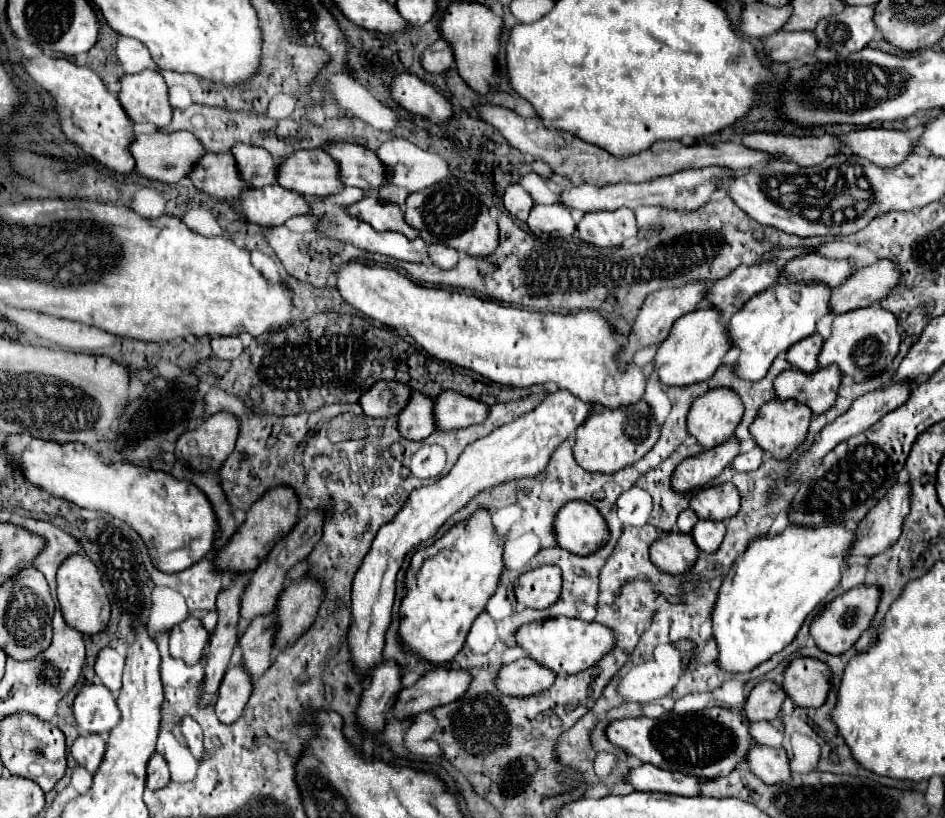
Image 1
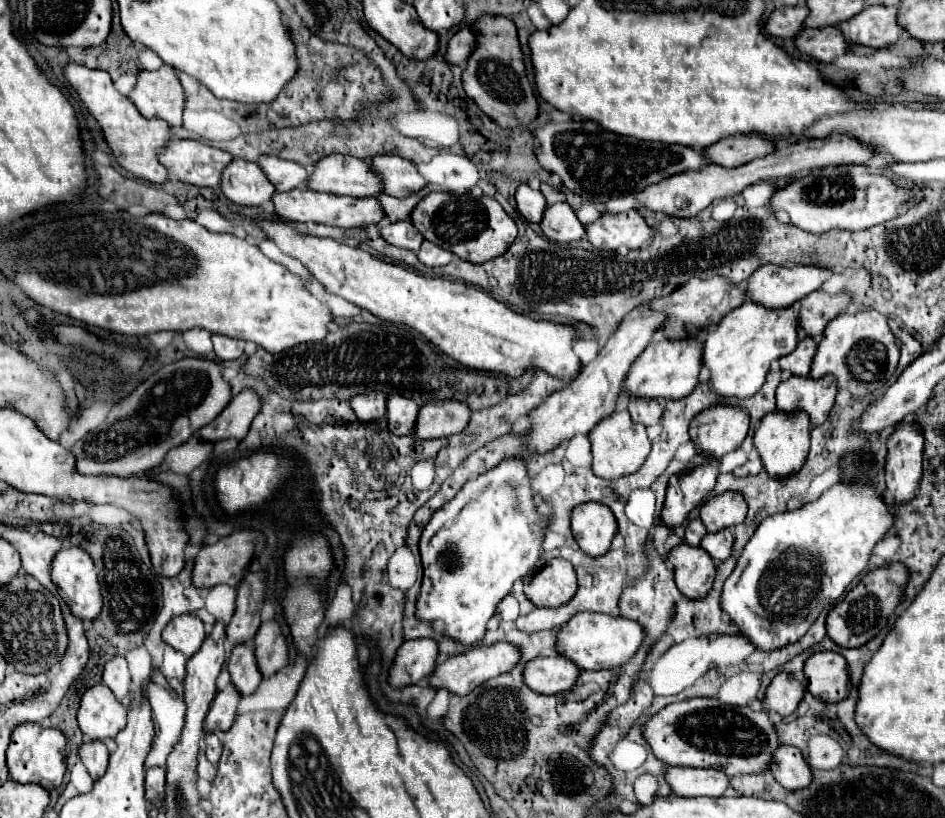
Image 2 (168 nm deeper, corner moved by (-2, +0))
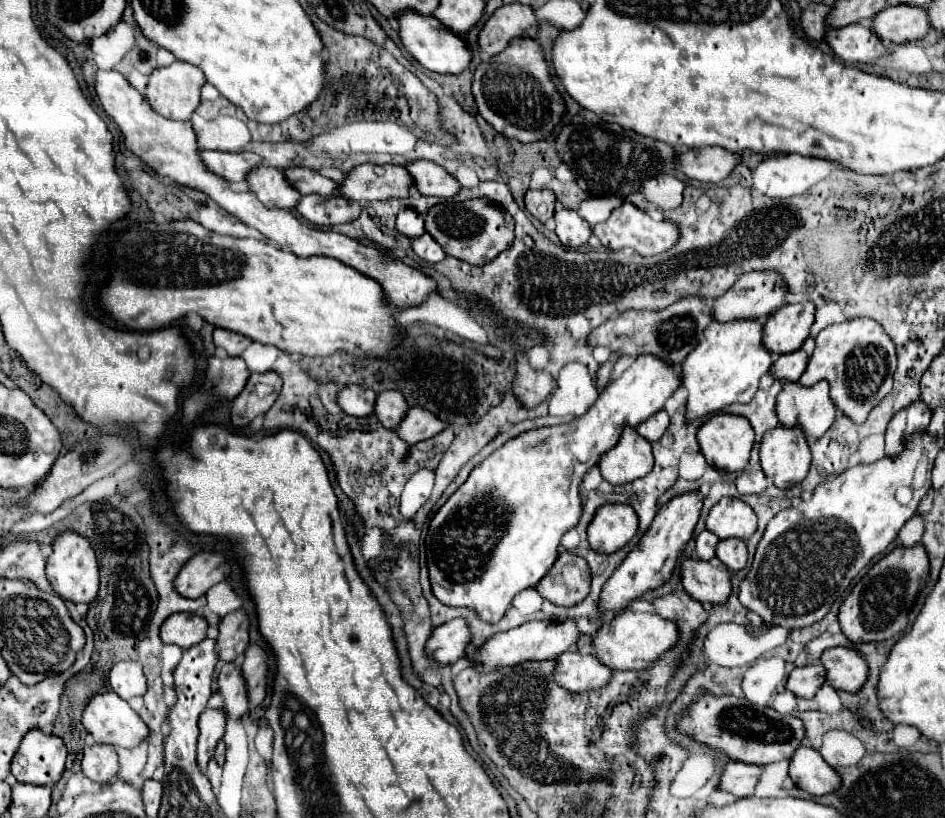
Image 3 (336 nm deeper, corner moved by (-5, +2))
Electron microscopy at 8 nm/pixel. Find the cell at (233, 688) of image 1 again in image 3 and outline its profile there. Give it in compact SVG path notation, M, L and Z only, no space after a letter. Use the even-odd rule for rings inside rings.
M221 708L207 710L199 718L201 732L199 732L199 742L197 742L197 762L199 762L199 768L203 772L207 768L209 758L213 756L217 742L225 734L225 722L227 722L227 716L225 716L225 712L221 712Z

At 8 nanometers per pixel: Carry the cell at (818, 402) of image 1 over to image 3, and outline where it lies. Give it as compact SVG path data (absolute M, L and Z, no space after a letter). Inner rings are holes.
M825 380L813 386L785 382L777 396L777 416L781 424L799 424L807 438L823 436L835 420L835 404L829 398Z

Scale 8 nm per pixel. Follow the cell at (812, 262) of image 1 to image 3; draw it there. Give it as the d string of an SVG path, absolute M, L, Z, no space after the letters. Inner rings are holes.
M765 270L765 272L749 272L737 280L723 296L713 300L713 318L717 322L731 322L731 320L741 320L741 318L757 318L765 320L773 312L777 312L779 306L785 306L785 296L789 290L785 288L785 282L781 280L779 272Z

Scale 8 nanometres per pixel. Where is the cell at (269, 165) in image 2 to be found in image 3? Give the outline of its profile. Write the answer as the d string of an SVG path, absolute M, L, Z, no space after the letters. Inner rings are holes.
M293 166L293 168L285 168L283 174L289 182L293 182L293 188L297 188L297 192L301 192L301 196L305 196L305 194L333 196L337 192L337 182L317 174L311 168Z

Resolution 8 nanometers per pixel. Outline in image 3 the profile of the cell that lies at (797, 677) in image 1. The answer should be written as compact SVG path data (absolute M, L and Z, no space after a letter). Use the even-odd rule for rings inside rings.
M829 648L821 656L827 684L843 692L859 692L867 680L867 664L853 648Z

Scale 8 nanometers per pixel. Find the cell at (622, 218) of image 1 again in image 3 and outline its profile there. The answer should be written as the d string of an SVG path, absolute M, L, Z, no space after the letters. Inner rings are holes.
M621 204L615 208L609 216L609 220L593 226L593 234L601 240L605 248L619 250L619 248L633 248L641 256L655 256L659 252L665 252L677 242L677 228L669 220L655 222L649 214L639 210L635 204Z

